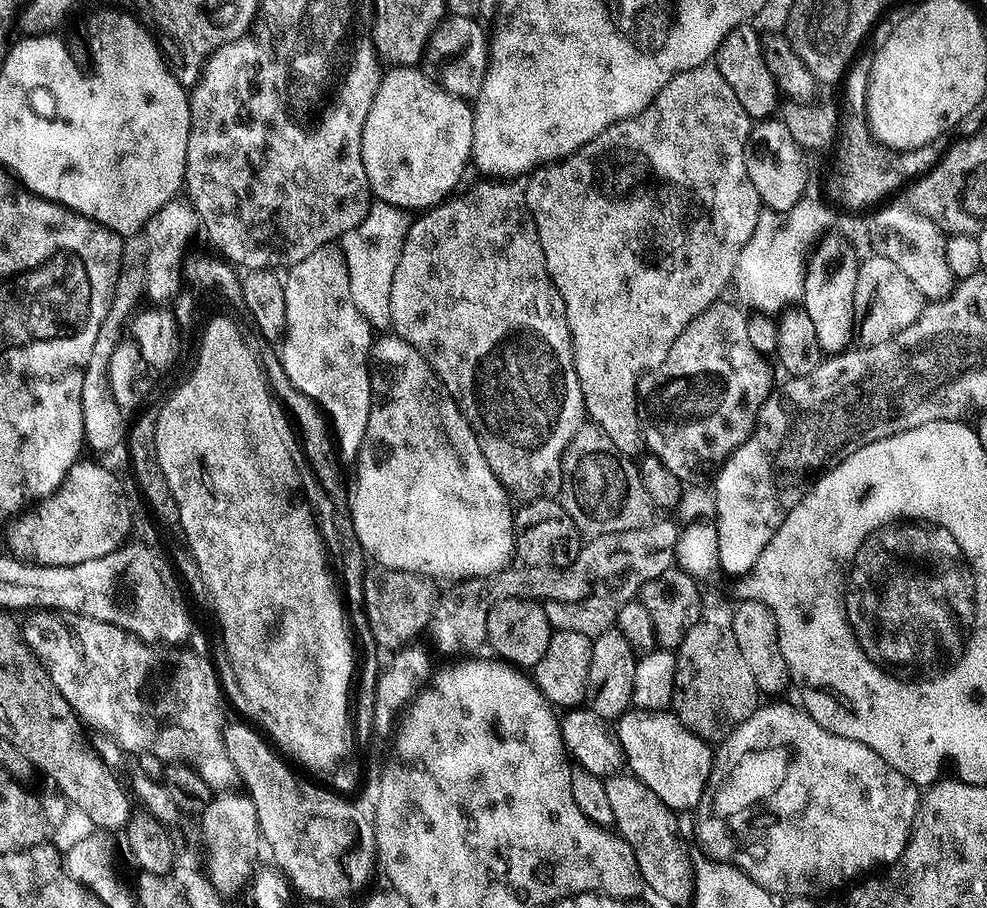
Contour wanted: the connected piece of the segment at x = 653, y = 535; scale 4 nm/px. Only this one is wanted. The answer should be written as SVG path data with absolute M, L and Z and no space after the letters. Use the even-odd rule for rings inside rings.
M656 518L641 528L591 537L581 543L578 558L574 558L574 562L565 568L509 566L491 576L473 576L453 583L445 587L448 588L445 592L443 589L439 593L436 609L432 612L430 633L442 651L456 658L461 654L479 653L476 651L485 647L490 610L499 600L518 598L537 602L582 602L582 598L591 596L613 602L635 600L650 578L658 578L658 574L676 564L676 543L681 531L681 525L676 525L674 521Z

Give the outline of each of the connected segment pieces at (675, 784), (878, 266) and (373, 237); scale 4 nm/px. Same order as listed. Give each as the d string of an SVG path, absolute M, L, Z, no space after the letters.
M629 710L615 721L614 731L620 742L620 748L624 752L627 771L631 775L636 776L646 786L650 786L650 790L654 790L654 794L658 794L658 798L662 798L662 802L666 802L666 806L677 814L688 811L691 813L699 808L700 800L708 788L708 779L712 773L714 752L709 741L695 736L675 714L668 710L662 712Z
M868 254L860 260L858 282L854 282L855 339L866 348L892 339L916 321L925 303L924 295L911 284L906 274L902 274L902 270L898 270L898 266L894 266L894 262Z
M373 201L367 216L354 230L347 231L338 242L350 278L350 294L358 312L371 327L380 332L387 331L392 324L390 318L390 287L394 278L398 258L401 257L402 242L408 233L411 217L405 209L394 207L384 201Z

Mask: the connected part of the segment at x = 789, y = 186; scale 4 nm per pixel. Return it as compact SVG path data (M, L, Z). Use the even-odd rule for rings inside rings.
M769 118L753 123L752 133L748 136L748 145L744 151L746 154L746 174L750 182L754 182L754 190L758 190L760 203L765 209L773 212L785 212L796 205L799 200L805 199L804 187L808 184L808 168L804 165L805 149L790 138L790 130L786 130L783 119Z

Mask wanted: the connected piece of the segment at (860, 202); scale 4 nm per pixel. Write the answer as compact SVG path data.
M860 58L853 60L844 74L842 81L844 101L841 102L840 108L838 107L838 139L834 144L836 161L833 162L832 173L828 176L829 198L827 197L827 199L829 201L837 200L842 207L849 208L852 212L860 212L863 208L868 207L871 209L873 206L887 201L891 197L888 195L898 191L903 184L911 185L920 177L925 176L942 159L946 151L943 139L905 152L887 148L885 144L876 139L866 119L870 68L865 61L863 64L862 60Z

